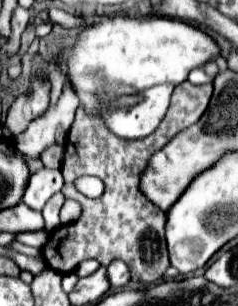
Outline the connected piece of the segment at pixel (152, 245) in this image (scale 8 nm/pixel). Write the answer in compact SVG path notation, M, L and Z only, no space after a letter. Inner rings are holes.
M189 81L175 87L169 111L161 125L145 139L119 139L107 127L103 127L100 111L85 111L79 107L75 113L75 121L67 135L65 157L61 163L61 173L65 177L65 185L61 193L65 199L75 199L83 205L83 213L75 223L60 226L58 231L49 235L49 243L43 245L43 259L47 265L59 273L71 273L81 261L95 259L103 267L107 267L113 259L121 259L127 263L131 281L137 283L155 283L163 277L165 269L171 265L167 259L167 243L165 243L165 223L167 215L157 209L141 191L139 177L149 161L149 157L167 145L179 131L197 123L205 113L211 99L213 85L191 85ZM83 175L95 175L105 183L105 191L97 199L89 199L77 191L75 179Z

